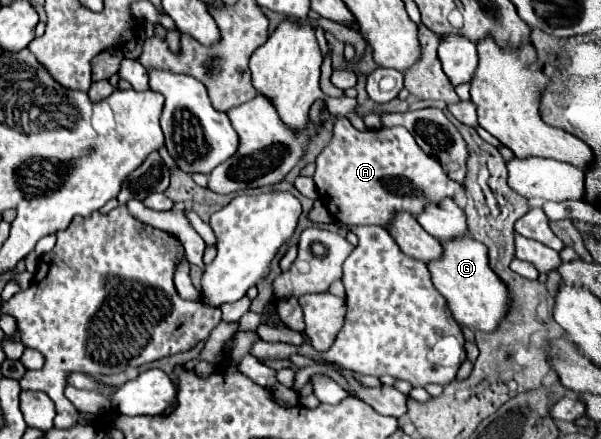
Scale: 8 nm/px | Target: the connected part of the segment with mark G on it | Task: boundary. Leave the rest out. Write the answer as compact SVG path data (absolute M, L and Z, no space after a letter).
M460 236L454 240L442 242L442 256L428 262L428 270L436 290L448 300L448 308L458 324L464 324L472 330L492 332L508 310L508 288L488 266L488 250L482 242L472 240L470 236Z

